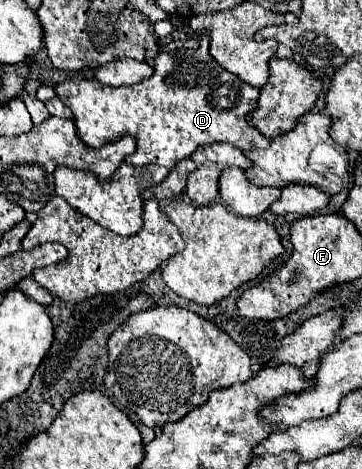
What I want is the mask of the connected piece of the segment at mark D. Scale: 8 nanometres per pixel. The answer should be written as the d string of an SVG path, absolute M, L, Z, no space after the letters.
M200 35L198 45L192 47L180 47L178 53L164 51L156 57L156 69L154 75L142 83L136 83L132 87L110 87L100 83L98 79L72 79L56 85L56 95L60 101L70 107L74 115L74 125L78 139L86 143L88 147L100 149L108 143L114 143L120 137L132 135L136 139L136 151L130 157L132 165L162 165L166 169L172 169L180 159L190 157L200 145L210 143L230 143L242 151L250 151L254 147L268 147L270 141L250 127L246 123L246 113L250 109L256 109L258 103L258 89L250 87L242 79L236 79L232 73L224 71L208 53L208 35Z

